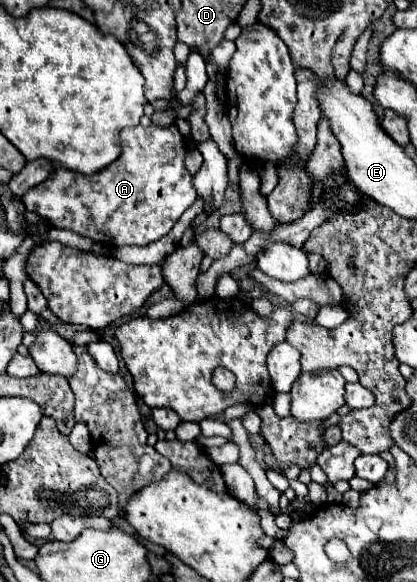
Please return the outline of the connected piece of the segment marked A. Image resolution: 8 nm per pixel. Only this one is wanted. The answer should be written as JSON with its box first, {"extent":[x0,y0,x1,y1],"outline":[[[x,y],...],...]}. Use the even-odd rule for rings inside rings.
{"extent":[21,126,197,246],"outline":[[[133,126],[121,130],[121,156],[97,174],[77,174],[65,168],[55,168],[49,180],[29,190],[21,200],[29,212],[39,214],[53,228],[65,228],[95,242],[111,242],[115,246],[123,244],[151,244],[171,232],[179,216],[197,200],[193,190],[191,174],[185,170],[187,144],[177,126]]]}

